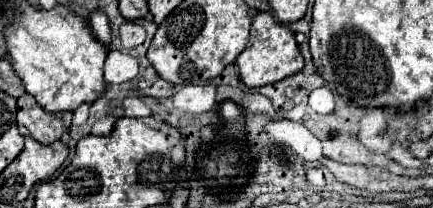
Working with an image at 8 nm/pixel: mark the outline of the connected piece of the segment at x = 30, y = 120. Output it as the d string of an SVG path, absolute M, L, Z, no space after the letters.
M25 93L17 99L17 129L23 137L33 137L43 145L49 145L71 127L71 113L45 113L35 101Z

